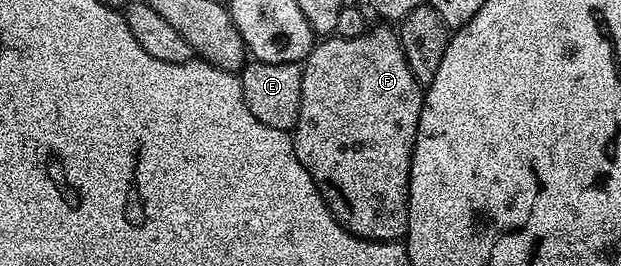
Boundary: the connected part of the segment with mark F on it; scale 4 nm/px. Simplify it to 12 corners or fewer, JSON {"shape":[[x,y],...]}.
{"shape":[[393,31],[302,63],[294,152],[357,238],[408,232],[424,90]]}

